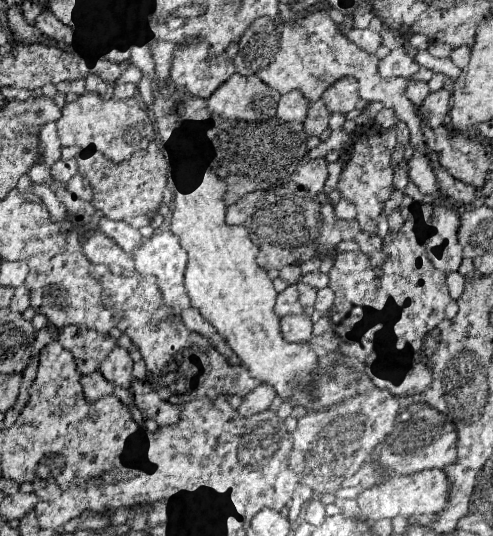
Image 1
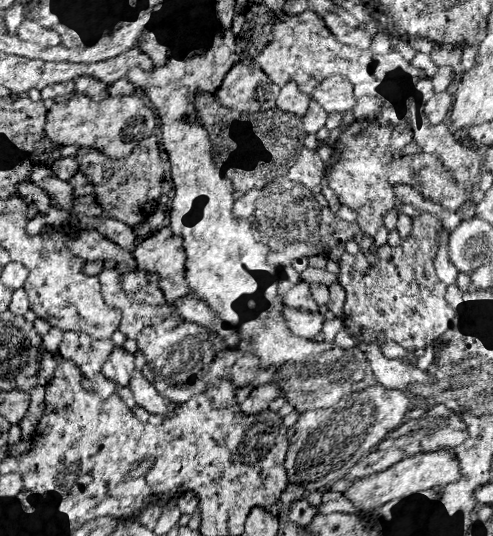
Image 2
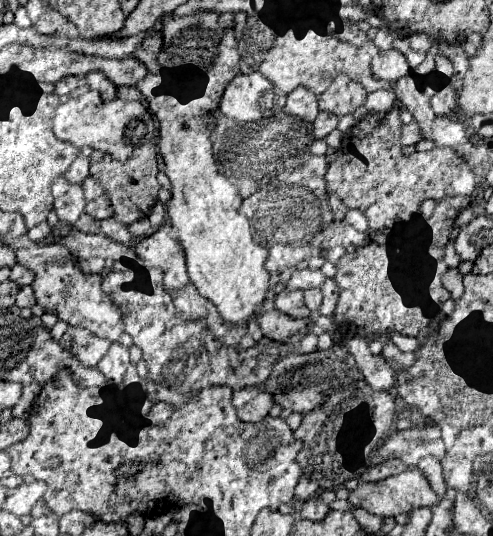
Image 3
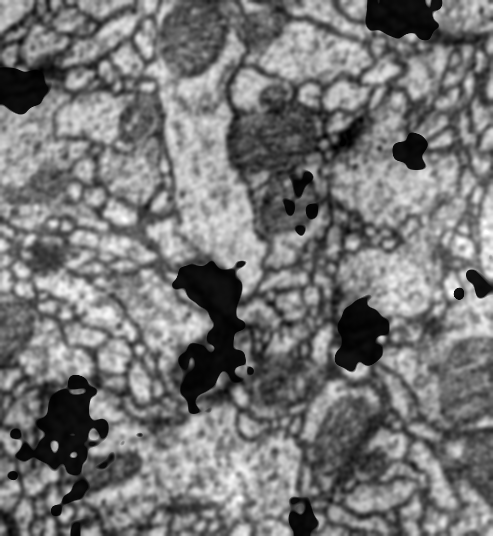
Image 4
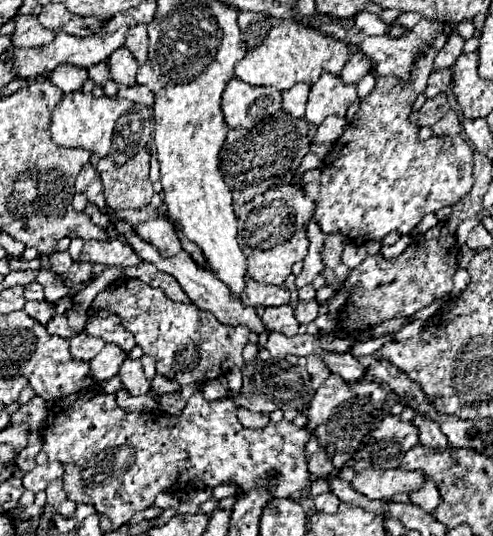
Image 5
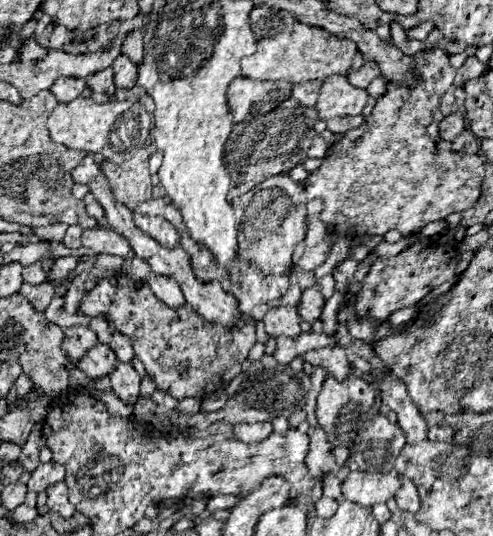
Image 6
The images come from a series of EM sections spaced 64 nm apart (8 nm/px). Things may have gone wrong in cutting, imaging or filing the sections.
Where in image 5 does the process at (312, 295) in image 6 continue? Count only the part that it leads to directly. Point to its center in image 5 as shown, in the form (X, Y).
(307, 311)

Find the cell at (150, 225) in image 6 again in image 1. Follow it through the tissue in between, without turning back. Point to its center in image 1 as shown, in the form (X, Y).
(163, 256)

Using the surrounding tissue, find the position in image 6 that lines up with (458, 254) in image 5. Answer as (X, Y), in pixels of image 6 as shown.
(457, 255)

